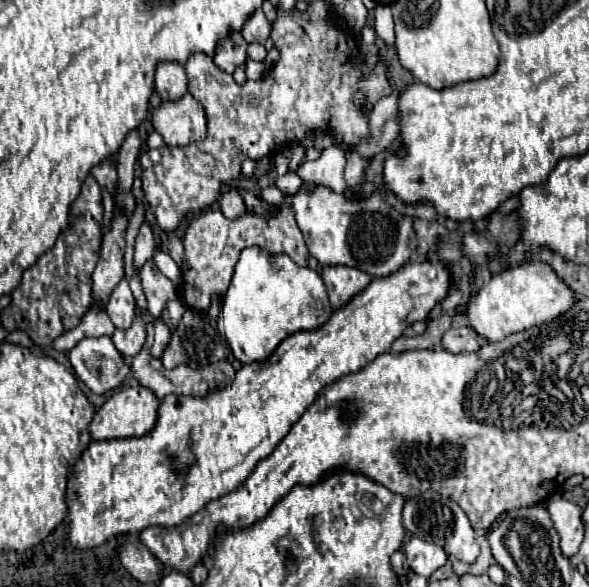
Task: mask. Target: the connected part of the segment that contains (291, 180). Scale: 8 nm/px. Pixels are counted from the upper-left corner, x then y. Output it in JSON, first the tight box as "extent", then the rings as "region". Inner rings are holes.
{"extent":[276,173,302,193],"region":[[[286,173],[284,177],[278,177],[276,179],[276,187],[282,191],[282,193],[296,193],[300,187],[302,187],[302,179],[296,175],[296,173]]]}

